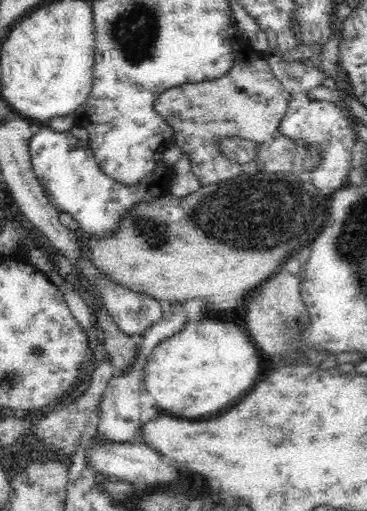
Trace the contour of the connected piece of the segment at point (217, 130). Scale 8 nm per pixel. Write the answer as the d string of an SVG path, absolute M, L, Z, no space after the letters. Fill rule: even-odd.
M249 49L237 55L234 65L219 79L167 89L157 97L154 107L159 117L170 124L173 144L181 148L182 156L189 156L192 172L202 187L241 173L288 172L300 176L311 172L321 160L318 146L289 140L278 129L289 102L290 94L272 72L268 59ZM225 136L257 143L258 156L243 164L229 160L219 151L217 141Z

